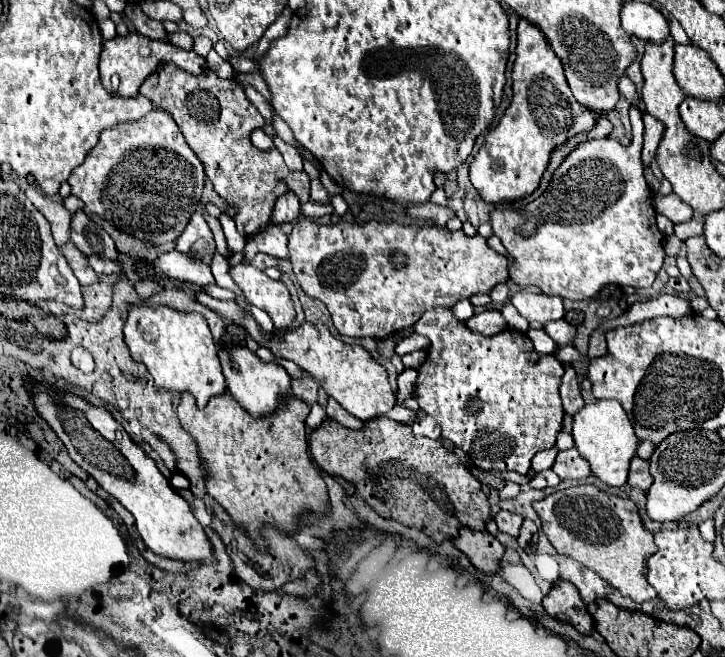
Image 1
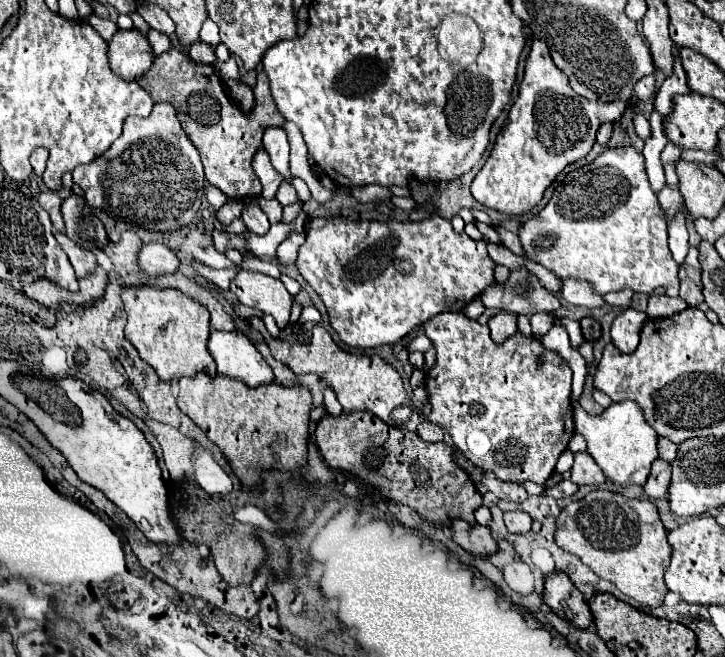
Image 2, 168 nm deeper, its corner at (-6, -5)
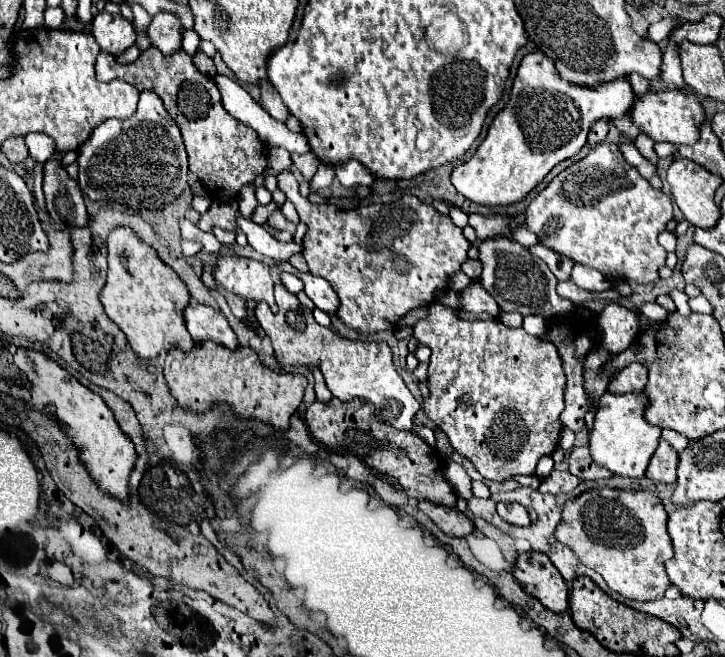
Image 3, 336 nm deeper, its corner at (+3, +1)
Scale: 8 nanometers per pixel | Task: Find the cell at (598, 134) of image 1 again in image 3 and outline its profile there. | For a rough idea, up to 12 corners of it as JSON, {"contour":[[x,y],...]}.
{"contour":[[597,120],[589,130],[591,146],[603,142],[609,130],[607,120]]}

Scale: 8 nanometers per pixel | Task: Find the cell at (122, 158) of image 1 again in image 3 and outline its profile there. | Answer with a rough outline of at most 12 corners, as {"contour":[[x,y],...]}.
{"contour":[[161,98],[105,120],[79,152],[91,200],[159,210],[187,186]]}

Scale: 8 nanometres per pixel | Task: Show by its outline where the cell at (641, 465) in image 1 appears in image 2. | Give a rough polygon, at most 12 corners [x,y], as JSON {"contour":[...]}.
{"contour":[[654,460],[644,490],[664,498],[670,484],[670,464]]}

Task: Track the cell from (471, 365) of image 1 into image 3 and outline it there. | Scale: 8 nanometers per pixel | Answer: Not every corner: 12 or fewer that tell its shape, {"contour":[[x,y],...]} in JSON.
{"contour":[[433,304],[425,414],[485,480],[557,448],[557,348]]}

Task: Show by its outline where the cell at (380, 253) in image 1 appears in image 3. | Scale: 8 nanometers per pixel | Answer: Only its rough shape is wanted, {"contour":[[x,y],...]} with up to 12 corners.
{"contour":[[277,188],[339,320],[391,330],[433,304],[471,244],[405,194],[339,210]]}

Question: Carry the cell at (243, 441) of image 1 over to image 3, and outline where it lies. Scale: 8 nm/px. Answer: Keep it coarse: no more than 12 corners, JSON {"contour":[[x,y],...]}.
{"contour":[[249,346],[173,348],[165,380],[191,412],[231,404],[289,428],[305,376]]}

